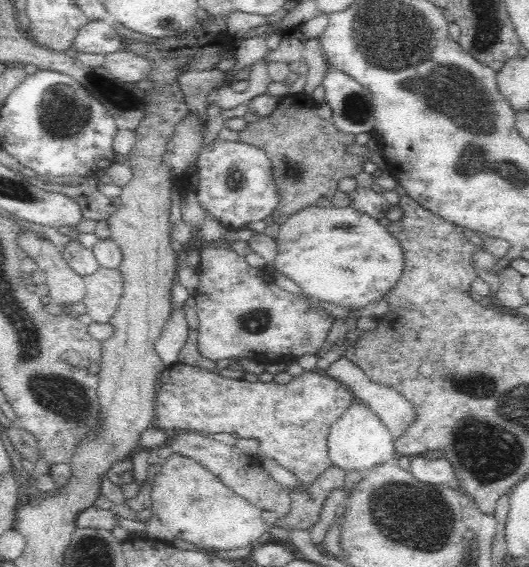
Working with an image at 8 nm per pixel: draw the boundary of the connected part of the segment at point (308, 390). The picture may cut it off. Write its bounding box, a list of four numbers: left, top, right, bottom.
[153,363,355,489]

